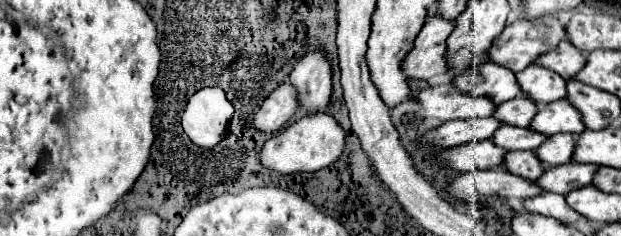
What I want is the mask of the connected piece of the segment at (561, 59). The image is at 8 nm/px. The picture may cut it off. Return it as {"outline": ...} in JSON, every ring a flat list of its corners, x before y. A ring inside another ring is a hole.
{"outline":[[565,39,565,41,561,41,561,45,557,45,557,49,537,57,535,65,551,69,567,81,585,67,585,61,587,61,585,55,579,49,575,49,573,45,569,45,569,41]]}

